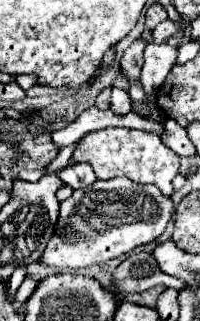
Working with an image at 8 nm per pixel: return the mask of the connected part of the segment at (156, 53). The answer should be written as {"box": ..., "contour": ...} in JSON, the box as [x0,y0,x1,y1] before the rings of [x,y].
{"box":[140,43,177,95],"contour":[[[149,43],[144,50],[143,73],[140,82],[147,95],[156,95],[159,87],[177,63],[177,49],[169,45]]]}

